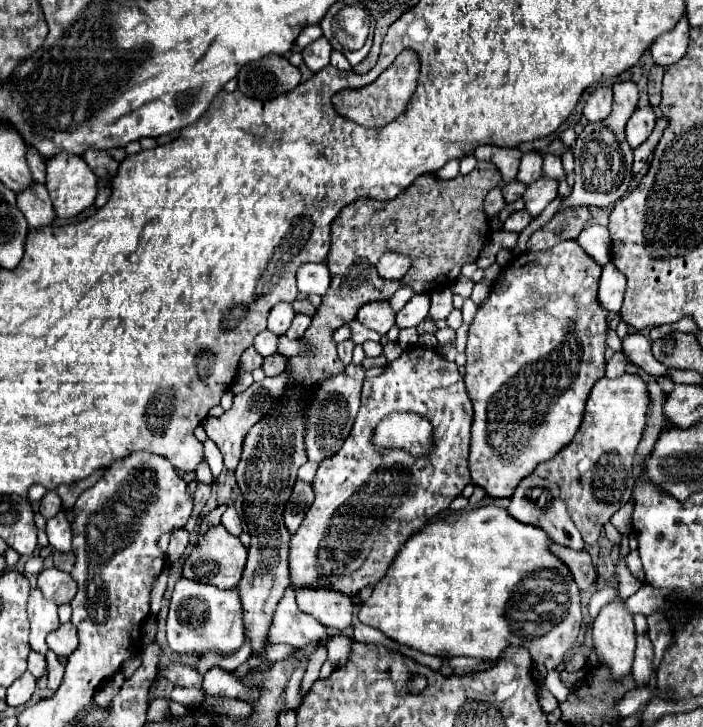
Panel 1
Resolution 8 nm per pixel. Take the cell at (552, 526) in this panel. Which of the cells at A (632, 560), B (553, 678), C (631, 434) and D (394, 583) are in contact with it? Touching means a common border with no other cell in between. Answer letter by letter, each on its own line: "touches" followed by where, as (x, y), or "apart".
A: apart
B: apart
C: touches (564, 503)
D: touches (531, 524)

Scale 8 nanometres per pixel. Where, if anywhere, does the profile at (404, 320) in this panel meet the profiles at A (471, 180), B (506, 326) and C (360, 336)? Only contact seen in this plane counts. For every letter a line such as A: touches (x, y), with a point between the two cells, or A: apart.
A: touches (423, 292)
B: apart
C: apart

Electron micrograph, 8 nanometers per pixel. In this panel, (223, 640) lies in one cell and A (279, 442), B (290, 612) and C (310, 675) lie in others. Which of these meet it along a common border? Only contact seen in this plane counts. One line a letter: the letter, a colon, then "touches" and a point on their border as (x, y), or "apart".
A: touches (241, 612)
B: apart
C: apart

